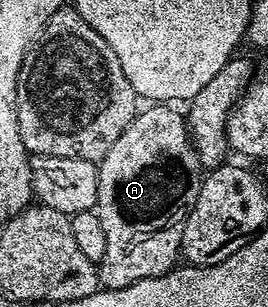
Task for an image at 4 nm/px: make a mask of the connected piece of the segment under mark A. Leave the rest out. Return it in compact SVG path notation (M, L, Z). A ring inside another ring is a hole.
M153 104L148 108L133 117L123 136L111 144L97 167L95 212L107 239L107 249L99 264L99 282L107 290L127 288L139 280L163 276L178 265L185 221L199 196L203 167L193 146L186 115L169 104Z

